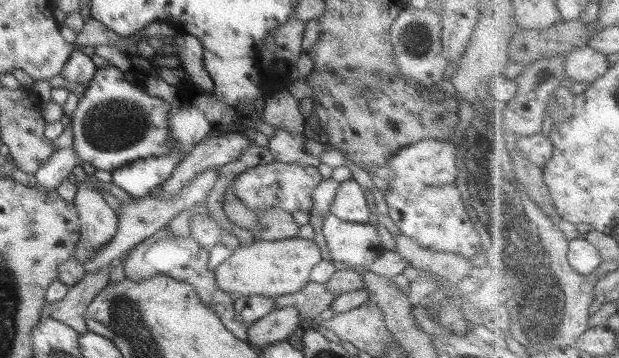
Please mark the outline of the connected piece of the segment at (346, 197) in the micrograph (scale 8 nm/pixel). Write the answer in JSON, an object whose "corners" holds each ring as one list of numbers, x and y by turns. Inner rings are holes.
{"corners":[[353,178,341,182,328,213,349,223,369,224,371,213,363,191,364,187]]}

